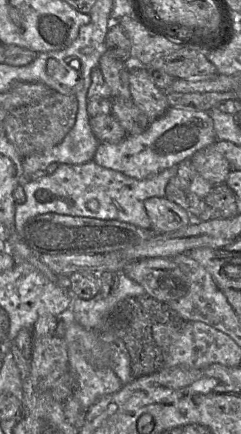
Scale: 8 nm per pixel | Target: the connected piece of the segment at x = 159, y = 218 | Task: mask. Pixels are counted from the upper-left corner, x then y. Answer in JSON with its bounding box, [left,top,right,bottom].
[144,197,192,234]

